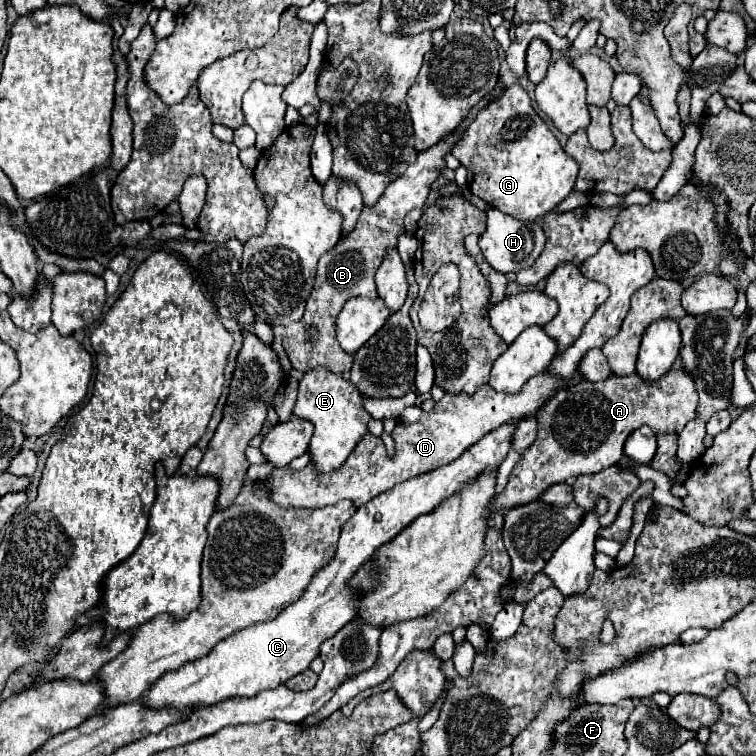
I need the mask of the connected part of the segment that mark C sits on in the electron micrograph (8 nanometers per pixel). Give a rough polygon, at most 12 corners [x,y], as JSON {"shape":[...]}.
{"shape":[[511,420],[359,506],[297,602],[163,674],[153,710],[249,698],[355,618],[347,582],[513,448]]}

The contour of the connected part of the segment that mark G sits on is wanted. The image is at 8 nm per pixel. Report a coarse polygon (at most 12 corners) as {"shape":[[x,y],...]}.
{"shape":[[519,84],[451,154],[475,196],[523,222],[573,192],[577,162]]}

